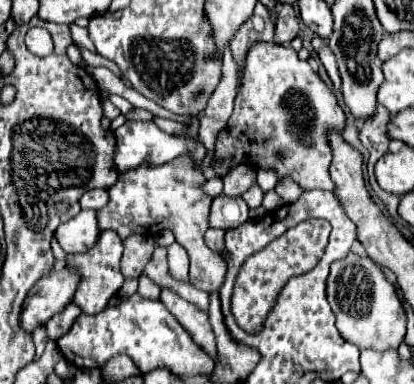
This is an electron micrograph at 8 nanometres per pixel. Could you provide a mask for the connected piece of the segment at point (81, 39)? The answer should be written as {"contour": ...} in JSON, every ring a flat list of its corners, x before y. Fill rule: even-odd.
{"contour":[[75,23,71,25,71,35,75,39,75,43,79,43,81,47,87,47,89,51,95,51,93,49,93,41,89,41,89,31,87,29,79,29]]}

